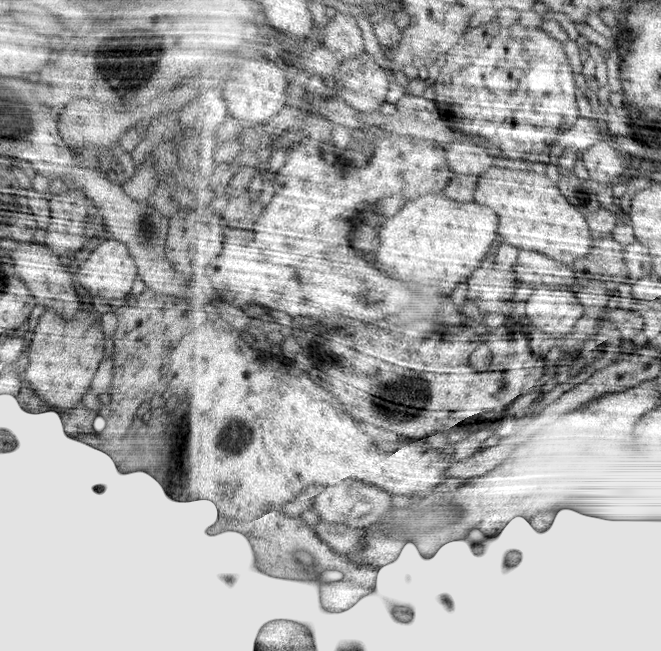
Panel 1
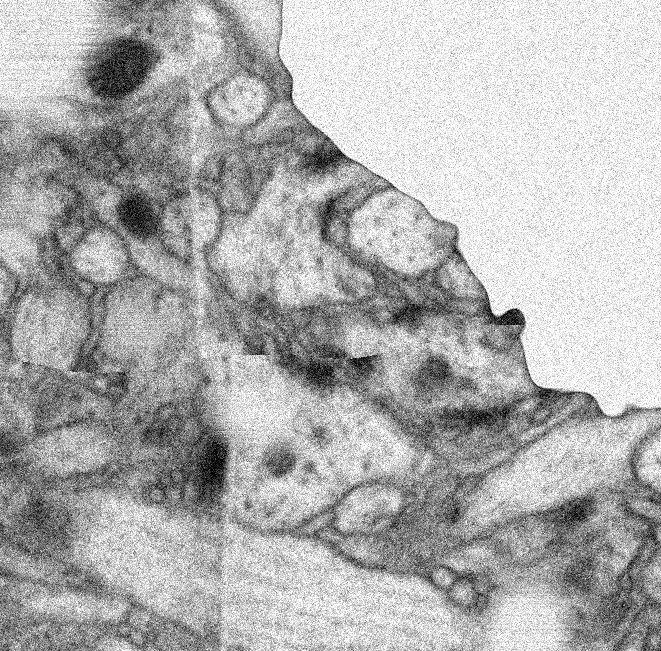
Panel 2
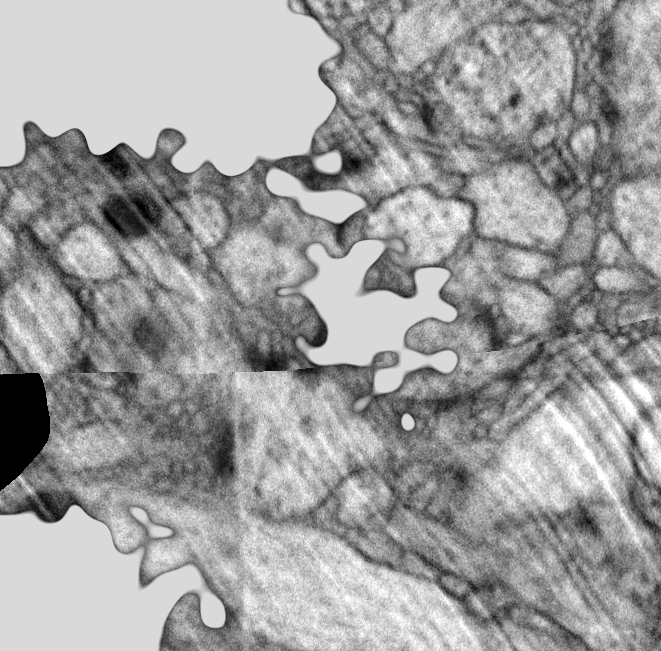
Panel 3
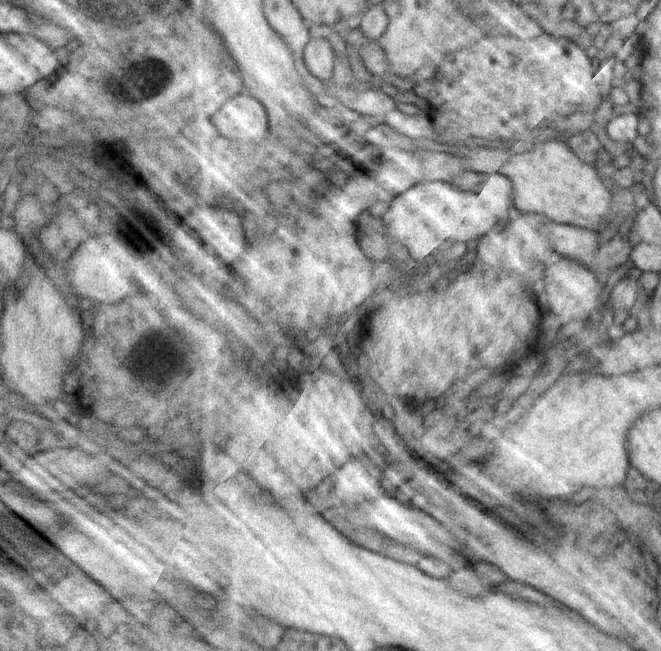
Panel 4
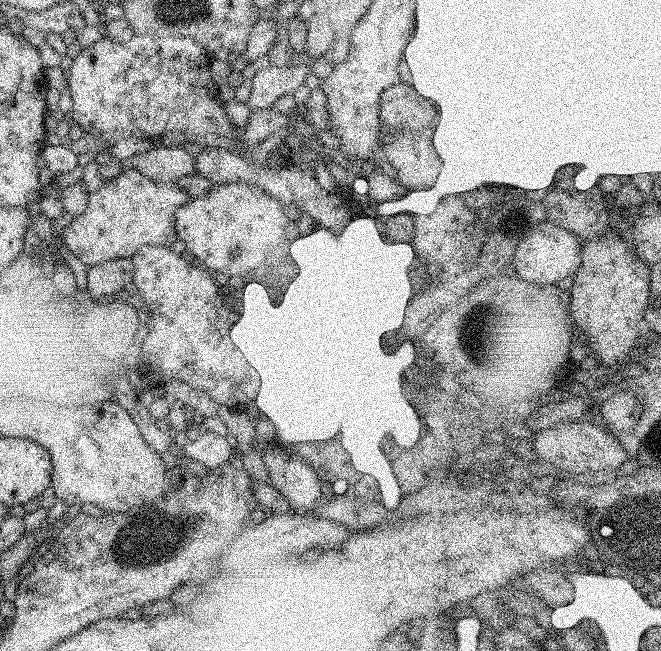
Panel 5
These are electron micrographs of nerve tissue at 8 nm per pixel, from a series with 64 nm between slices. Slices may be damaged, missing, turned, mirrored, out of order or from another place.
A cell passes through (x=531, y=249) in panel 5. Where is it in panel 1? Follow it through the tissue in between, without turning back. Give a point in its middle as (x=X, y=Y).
(x=110, y=270)

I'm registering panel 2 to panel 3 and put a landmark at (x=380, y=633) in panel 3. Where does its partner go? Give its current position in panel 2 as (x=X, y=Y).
(x=368, y=637)

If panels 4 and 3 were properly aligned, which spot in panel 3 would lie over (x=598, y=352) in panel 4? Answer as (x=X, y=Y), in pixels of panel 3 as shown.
(x=606, y=357)

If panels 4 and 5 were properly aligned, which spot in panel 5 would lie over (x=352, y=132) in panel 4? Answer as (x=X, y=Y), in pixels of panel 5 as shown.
(x=298, y=116)

